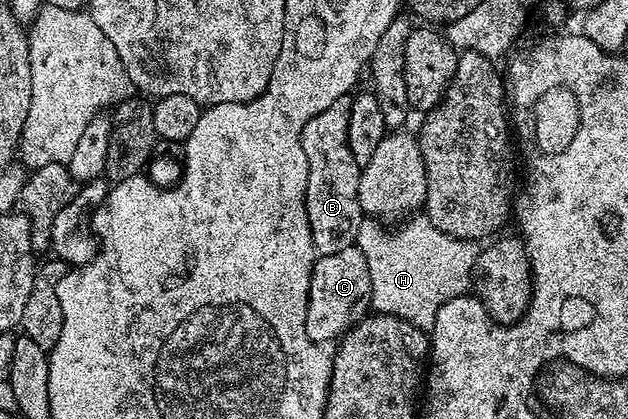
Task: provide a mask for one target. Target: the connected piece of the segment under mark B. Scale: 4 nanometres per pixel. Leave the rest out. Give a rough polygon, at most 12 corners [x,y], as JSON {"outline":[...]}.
{"outline":[[348,98],[302,128],[317,255],[356,244],[366,217]]}

